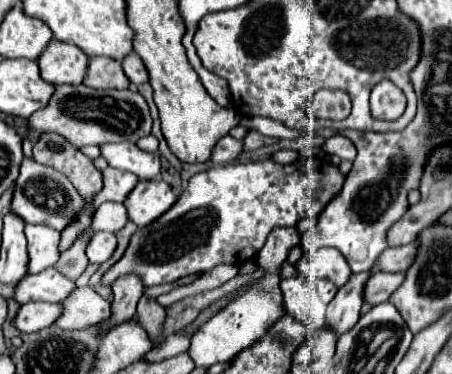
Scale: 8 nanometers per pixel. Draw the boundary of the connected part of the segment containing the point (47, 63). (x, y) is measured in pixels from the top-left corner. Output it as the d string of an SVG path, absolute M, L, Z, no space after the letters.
M53 38L37 64L41 68L41 78L53 86L81 84L87 74L89 56L79 46Z

